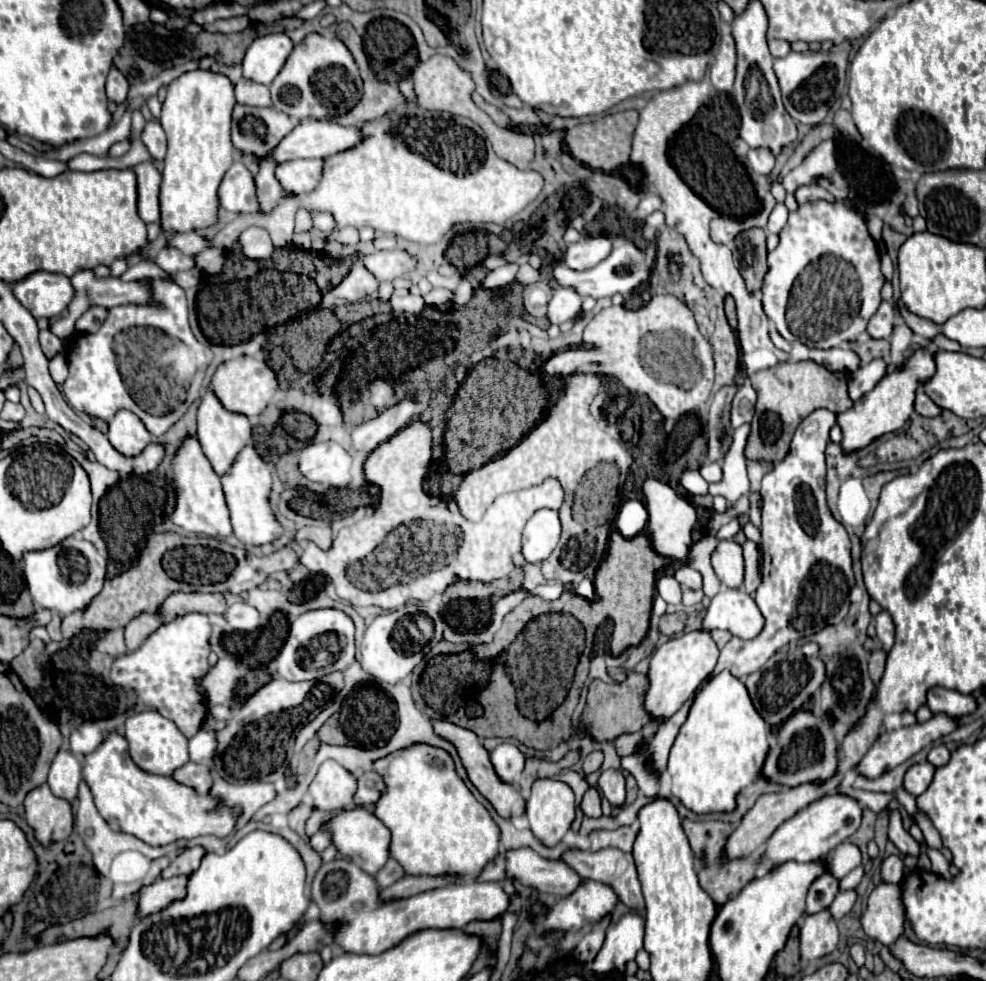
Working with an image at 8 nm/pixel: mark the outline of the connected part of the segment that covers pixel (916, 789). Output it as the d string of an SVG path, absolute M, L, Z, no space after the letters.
M920 762L918 766L912 766L908 772L906 772L906 778L904 778L904 788L912 794L912 796L920 796L932 782L934 778L934 772L936 768L930 766L930 762Z

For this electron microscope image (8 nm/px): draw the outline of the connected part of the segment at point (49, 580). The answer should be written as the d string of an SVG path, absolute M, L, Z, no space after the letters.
M70 536L50 550L24 554L24 576L34 604L56 610L64 616L76 610L84 610L94 600L94 596L98 596L98 590L102 590L106 562L108 560L100 556L90 542L80 540L78 536Z

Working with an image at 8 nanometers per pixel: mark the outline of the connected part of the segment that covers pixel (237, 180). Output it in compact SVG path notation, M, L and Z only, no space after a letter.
M234 162L226 172L218 190L220 206L230 212L258 212L256 182L252 172L242 164Z

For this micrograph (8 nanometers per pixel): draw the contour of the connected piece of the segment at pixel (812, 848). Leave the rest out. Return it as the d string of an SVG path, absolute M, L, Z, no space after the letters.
M842 794L822 796L820 800L798 810L792 818L788 818L784 824L780 824L774 830L762 852L762 862L764 864L770 862L774 868L778 868L790 860L796 862L824 860L830 854L830 850L834 850L840 842L848 840L858 830L860 818L862 818L862 808L856 800Z

